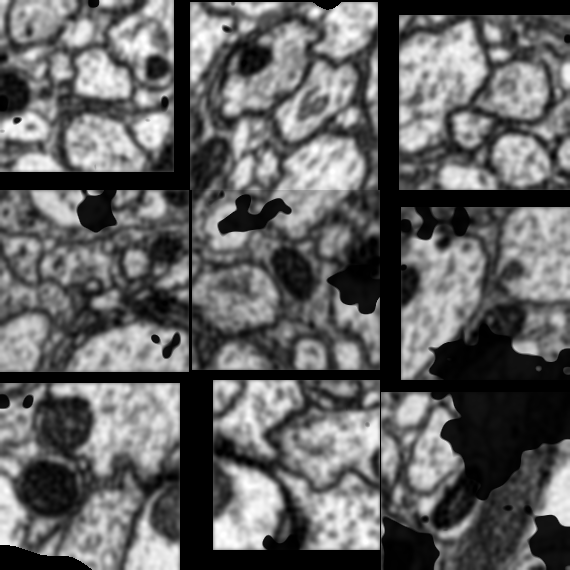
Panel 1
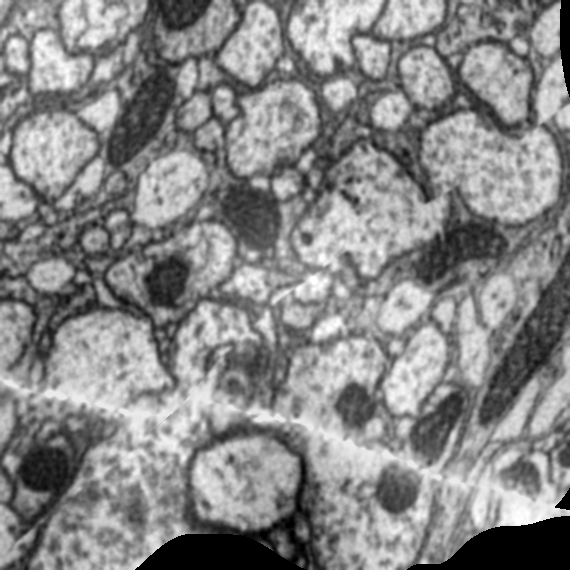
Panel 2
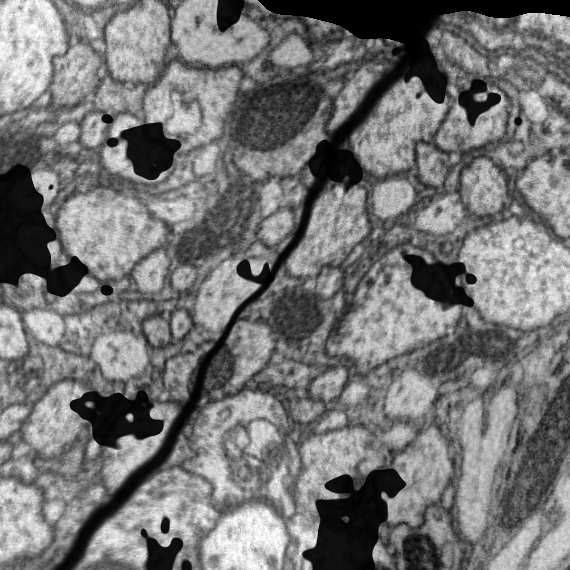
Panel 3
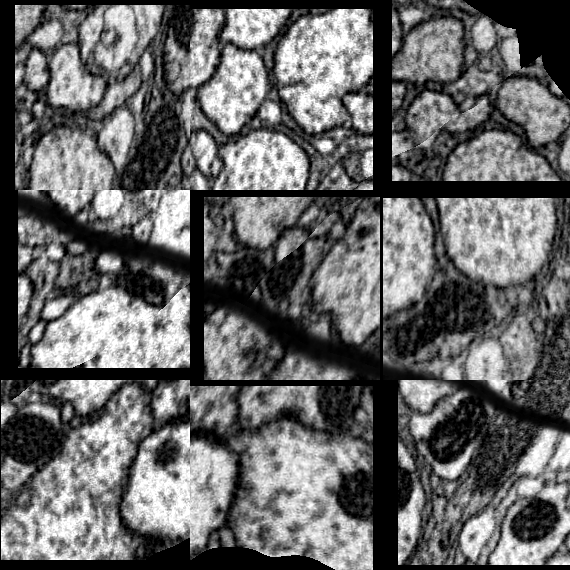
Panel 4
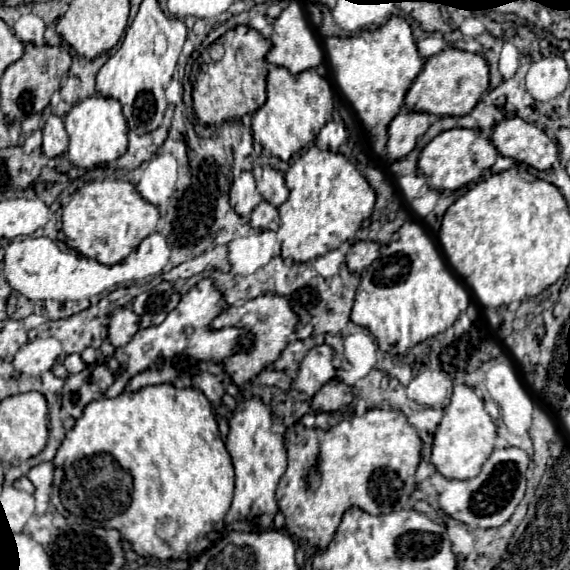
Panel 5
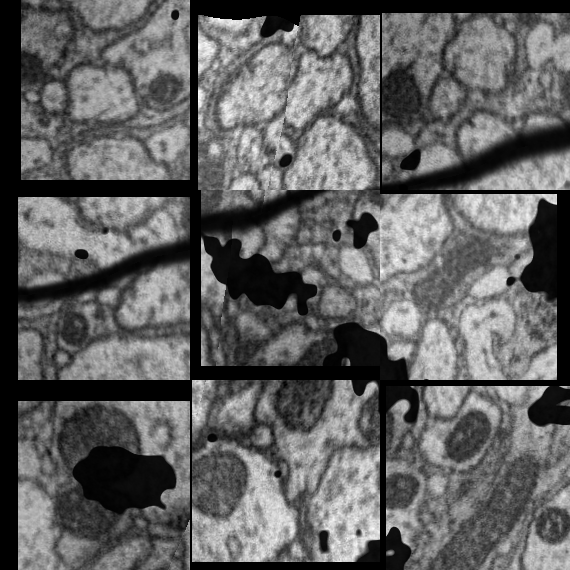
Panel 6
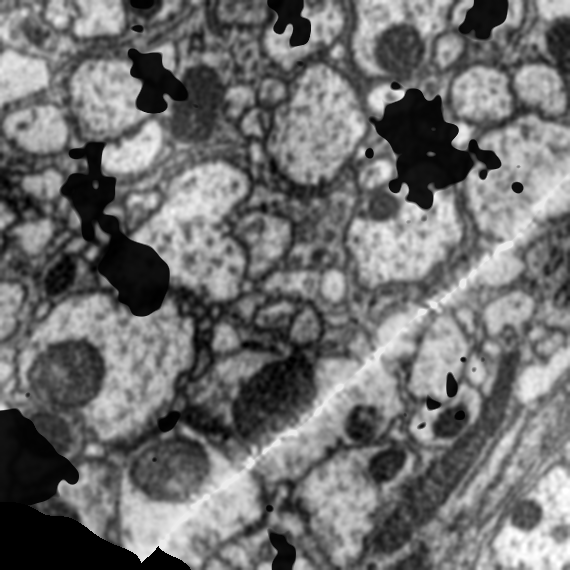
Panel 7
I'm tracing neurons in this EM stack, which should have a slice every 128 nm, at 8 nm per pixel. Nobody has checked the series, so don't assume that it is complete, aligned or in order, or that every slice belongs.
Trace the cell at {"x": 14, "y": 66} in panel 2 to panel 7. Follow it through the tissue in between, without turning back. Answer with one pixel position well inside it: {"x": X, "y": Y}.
{"x": 59, "y": 12}

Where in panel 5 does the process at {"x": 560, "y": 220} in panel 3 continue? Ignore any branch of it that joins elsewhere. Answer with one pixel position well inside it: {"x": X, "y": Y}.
{"x": 518, "y": 140}

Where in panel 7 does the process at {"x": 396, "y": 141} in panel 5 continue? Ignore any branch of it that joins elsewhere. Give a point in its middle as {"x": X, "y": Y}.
{"x": 450, "y": 48}

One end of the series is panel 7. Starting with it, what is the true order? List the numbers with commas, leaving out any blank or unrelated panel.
7, 6, 5, 1, 4, 2, 3

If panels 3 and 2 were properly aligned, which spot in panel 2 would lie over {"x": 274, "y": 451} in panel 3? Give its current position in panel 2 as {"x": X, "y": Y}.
{"x": 262, "y": 361}

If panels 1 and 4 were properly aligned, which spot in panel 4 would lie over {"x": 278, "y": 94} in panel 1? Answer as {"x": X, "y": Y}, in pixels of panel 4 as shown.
{"x": 198, "y": 68}

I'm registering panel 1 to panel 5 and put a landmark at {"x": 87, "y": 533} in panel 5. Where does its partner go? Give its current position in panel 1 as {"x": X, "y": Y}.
{"x": 58, "y": 463}

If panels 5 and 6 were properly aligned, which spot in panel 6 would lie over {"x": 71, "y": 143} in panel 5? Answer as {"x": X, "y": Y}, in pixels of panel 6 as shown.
{"x": 74, "y": 107}

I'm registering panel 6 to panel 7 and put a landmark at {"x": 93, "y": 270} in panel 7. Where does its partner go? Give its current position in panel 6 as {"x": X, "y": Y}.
{"x": 104, "y": 313}

